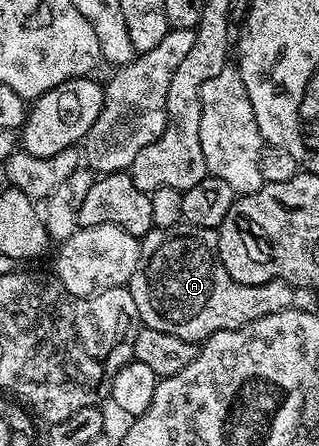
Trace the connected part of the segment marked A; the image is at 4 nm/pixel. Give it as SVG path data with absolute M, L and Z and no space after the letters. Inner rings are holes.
M180 223L168 229L152 227L141 239L137 271L133 271L129 288L133 303L137 303L139 320L153 331L165 331L186 341L202 343L215 333L239 329L265 315L277 315L296 304L296 290L288 281L266 281L246 285L229 275L219 258L219 235L214 229L202 229Z

